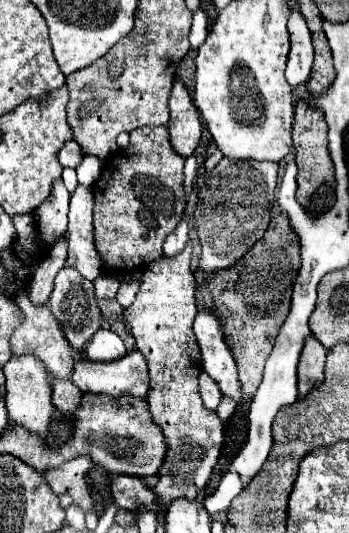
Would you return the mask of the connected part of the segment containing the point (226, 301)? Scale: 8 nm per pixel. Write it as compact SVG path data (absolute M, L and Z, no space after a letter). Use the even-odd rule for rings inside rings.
M278 214L272 218L262 240L258 240L244 258L240 258L234 266L230 266L226 270L214 272L210 278L200 282L196 288L198 308L206 306L206 310L214 310L214 314L218 314L222 318L222 330L226 330L226 344L230 346L230 352L234 354L234 360L238 366L238 380L242 386L242 404L246 404L254 398L256 388L262 380L264 362L270 356L270 350L274 346L274 338L276 338L276 334L278 334L278 330L280 330L280 326L286 320L288 310L290 310L290 294L292 294L292 284L296 280L298 268L300 268L298 238L290 230L288 218L284 214Z

